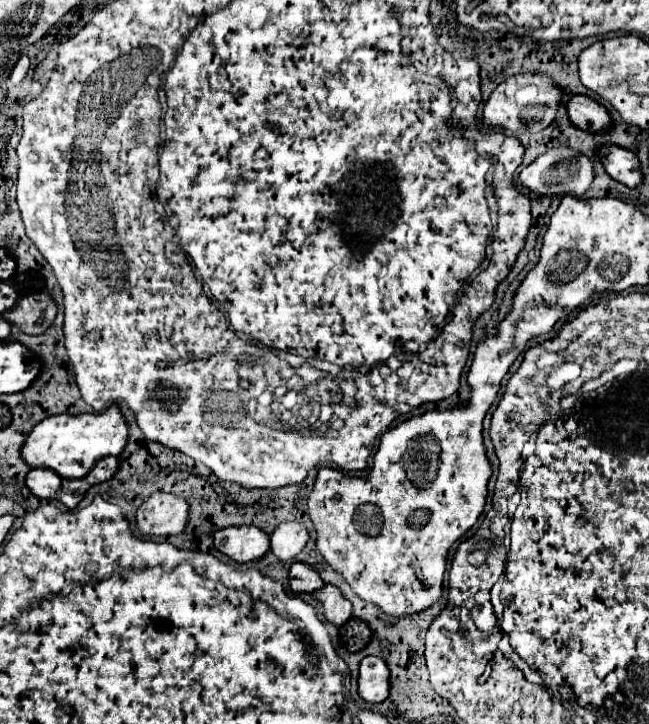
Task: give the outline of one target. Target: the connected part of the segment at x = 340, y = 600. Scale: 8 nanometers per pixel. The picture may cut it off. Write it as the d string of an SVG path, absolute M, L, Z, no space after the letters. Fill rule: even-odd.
M326 584L324 588L314 592L314 598L320 602L320 606L324 610L324 618L328 622L332 622L334 626L342 626L350 618L352 604L340 594L338 588Z

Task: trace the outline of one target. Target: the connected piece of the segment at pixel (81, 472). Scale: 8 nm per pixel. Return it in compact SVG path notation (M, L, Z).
M110 406L106 412L98 414L58 414L48 416L38 422L32 432L26 436L20 456L32 468L50 468L64 478L82 478L90 472L90 468L106 456L118 456L126 444L126 420L120 414L118 406Z

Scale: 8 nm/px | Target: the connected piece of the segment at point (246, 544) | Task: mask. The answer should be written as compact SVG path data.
M228 526L214 534L214 546L238 564L262 558L270 548L270 538L256 526Z

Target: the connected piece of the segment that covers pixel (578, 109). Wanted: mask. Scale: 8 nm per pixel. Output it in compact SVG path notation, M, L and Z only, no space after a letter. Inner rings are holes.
M572 94L566 102L566 112L570 122L582 130L602 132L612 126L612 120L608 118L606 108L598 104L594 98L584 94Z

